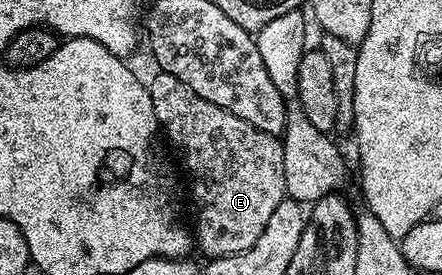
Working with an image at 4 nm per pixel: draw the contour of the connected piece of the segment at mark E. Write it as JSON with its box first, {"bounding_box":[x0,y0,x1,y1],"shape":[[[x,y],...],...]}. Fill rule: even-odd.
{"bounding_box":[146,71,286,258],"shape":[[[162,71],[155,73],[152,84],[147,85],[146,95],[152,100],[152,115],[155,123],[164,127],[166,135],[172,139],[174,147],[180,151],[180,156],[184,159],[184,168],[188,171],[188,176],[192,179],[192,200],[196,203],[196,228],[194,224],[194,244],[197,249],[201,248],[205,252],[205,257],[215,258],[217,256],[229,256],[230,254],[238,254],[242,250],[250,250],[250,246],[254,246],[254,242],[258,242],[258,234],[262,234],[262,230],[266,230],[266,222],[270,222],[270,214],[274,214],[274,210],[278,207],[278,202],[286,199],[286,174],[282,174],[282,143],[275,135],[264,133],[258,130],[250,122],[243,121],[230,111],[222,109],[220,106],[208,102],[204,98],[200,98],[198,94],[190,90],[176,77]]]}

